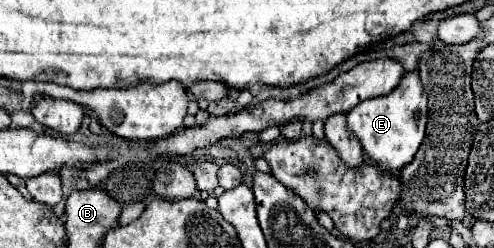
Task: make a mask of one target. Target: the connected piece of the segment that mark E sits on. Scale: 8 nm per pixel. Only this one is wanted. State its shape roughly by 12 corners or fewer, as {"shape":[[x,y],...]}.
{"shape":[[406,72],[390,94],[346,114],[364,154],[386,172],[414,160],[426,92]]}

